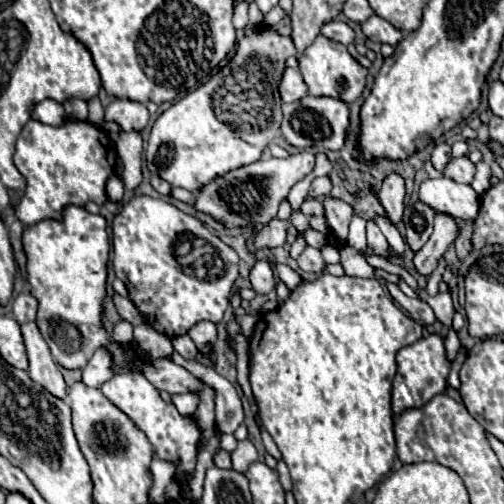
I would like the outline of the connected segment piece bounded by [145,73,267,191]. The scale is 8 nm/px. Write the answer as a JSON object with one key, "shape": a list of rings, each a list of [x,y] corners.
{"shape":[[[221,73],[211,77],[211,81],[187,93],[181,101],[173,103],[165,113],[161,113],[155,125],[151,127],[149,141],[147,141],[149,145],[145,151],[147,169],[153,175],[165,179],[171,187],[201,191],[217,177],[223,177],[233,169],[259,161],[265,151],[267,137],[257,137],[257,143],[249,143],[237,137],[237,131],[229,123],[221,123],[215,117],[211,105],[211,93],[215,93],[215,89],[221,87],[221,83],[223,83]]]}

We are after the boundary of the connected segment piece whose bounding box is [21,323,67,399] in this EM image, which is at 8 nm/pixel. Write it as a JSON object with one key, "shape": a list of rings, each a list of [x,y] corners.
{"shape":[[[25,323],[21,325],[25,347],[27,347],[27,357],[29,357],[29,377],[43,385],[51,395],[65,399],[67,397],[67,385],[63,381],[63,375],[57,367],[57,363],[51,357],[51,351],[47,343],[43,341],[39,329],[35,323]]]}

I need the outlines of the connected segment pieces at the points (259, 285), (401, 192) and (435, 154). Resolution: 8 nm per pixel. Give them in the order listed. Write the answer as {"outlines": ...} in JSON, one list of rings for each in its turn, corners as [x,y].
{"outlines":[[[[257,261],[251,269],[249,279],[251,279],[255,293],[259,293],[259,295],[265,295],[275,289],[275,275],[273,275],[273,267],[269,261]]],[[[389,173],[379,191],[379,201],[385,209],[385,215],[397,225],[403,217],[403,199],[405,199],[405,179],[397,173]]],[[[445,141],[435,143],[433,151],[431,151],[431,163],[437,171],[443,171],[443,165],[447,165],[447,161],[451,159],[451,145],[447,145]]]]}

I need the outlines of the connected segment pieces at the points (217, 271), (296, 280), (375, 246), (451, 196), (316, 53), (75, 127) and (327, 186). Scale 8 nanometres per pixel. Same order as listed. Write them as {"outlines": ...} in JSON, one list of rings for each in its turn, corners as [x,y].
{"outlines":[[[[135,195],[129,203],[121,205],[113,219],[113,271],[117,279],[127,285],[127,299],[137,307],[147,325],[171,339],[185,335],[195,323],[203,319],[213,323],[223,319],[223,313],[229,307],[233,283],[239,275],[237,265],[239,257],[229,245],[225,245],[199,219],[183,213],[163,199]]],[[[275,265],[275,271],[277,271],[277,275],[287,283],[289,289],[295,289],[295,287],[303,281],[293,269],[289,269],[289,267],[285,267],[285,265]]],[[[373,219],[367,221],[367,253],[377,253],[377,255],[383,255],[387,257],[389,255],[389,245],[387,245],[387,239],[385,235],[381,233],[381,229],[377,227],[377,223]]],[[[447,177],[427,179],[421,183],[419,197],[435,211],[453,215],[463,221],[473,221],[479,209],[479,195],[471,185],[455,183]]],[[[317,35],[315,41],[305,51],[299,53],[297,61],[299,61],[299,71],[303,75],[303,81],[307,83],[309,95],[315,95],[315,97],[327,95],[327,97],[337,97],[337,99],[351,103],[357,97],[361,97],[361,93],[365,89],[367,69],[361,67],[351,57],[351,53],[347,51],[347,47],[343,43],[327,39],[325,35]]],[[[31,119],[21,131],[17,139],[17,151],[15,151],[15,167],[27,179],[27,191],[23,199],[19,201],[19,205],[15,207],[17,219],[23,225],[35,225],[43,219],[57,219],[61,209],[69,203],[83,207],[87,201],[93,201],[97,205],[103,205],[107,201],[105,185],[107,185],[107,179],[115,171],[115,159],[117,159],[117,151],[115,151],[115,143],[111,141],[109,133],[105,133],[105,129],[89,121],[65,119],[63,125],[53,127],[53,125],[45,125],[41,121]]],[[[317,177],[317,179],[313,179],[313,183],[311,183],[309,195],[321,199],[321,197],[327,197],[327,195],[331,193],[331,189],[333,189],[333,185],[331,185],[331,179],[329,179],[329,177]]]]}

